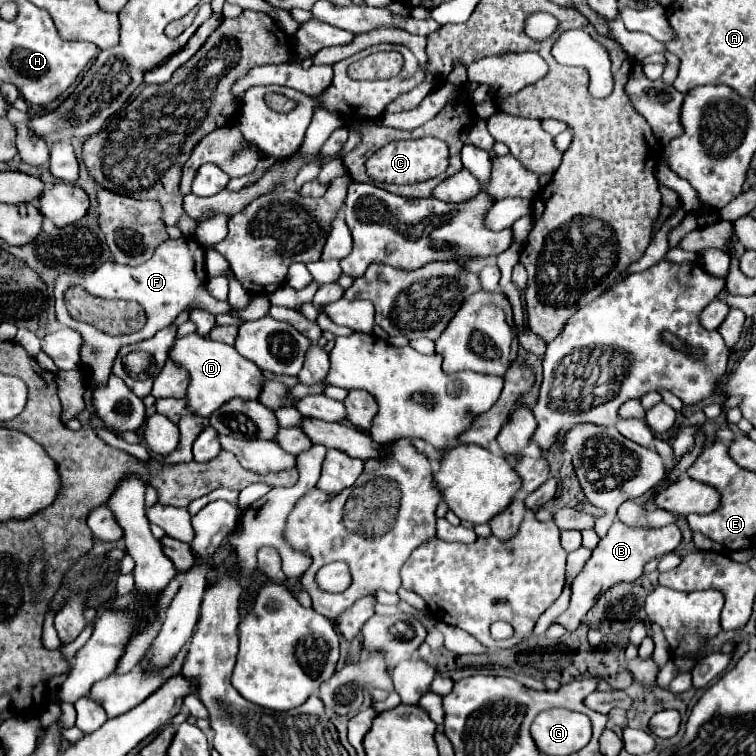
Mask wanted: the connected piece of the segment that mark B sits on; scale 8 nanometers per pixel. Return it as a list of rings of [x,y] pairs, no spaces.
[[[614,520],[614,524],[610,526],[608,534],[594,548],[592,558],[588,560],[584,570],[574,578],[570,606],[568,606],[566,612],[562,612],[556,618],[556,624],[564,626],[566,630],[576,630],[576,626],[580,626],[582,618],[586,616],[586,612],[594,606],[598,594],[604,594],[604,590],[608,590],[616,582],[632,582],[636,578],[640,578],[642,572],[644,572],[646,562],[674,552],[680,546],[680,542],[682,542],[682,534],[680,534],[678,526],[632,528],[632,526],[626,526],[620,520]]]

